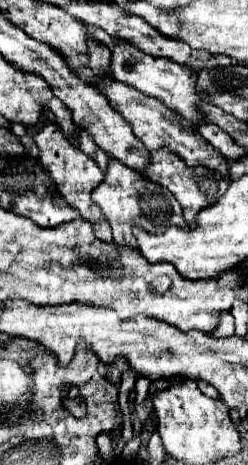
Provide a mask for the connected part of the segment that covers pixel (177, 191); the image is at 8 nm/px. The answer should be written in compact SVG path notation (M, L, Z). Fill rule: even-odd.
M167 146L163 148L157 148L157 150L151 150L149 152L151 156L151 162L147 164L145 170L141 170L143 176L147 176L149 180L161 184L161 186L167 186L167 190L177 198L177 202L181 204L183 208L183 216L185 216L185 222L191 224L197 216L197 212L205 206L211 206L215 204L215 200L219 200L219 196L227 190L229 182L223 174L219 172L211 172L209 168L203 168L203 166L187 166L185 160L181 160L175 152L171 152ZM207 196L207 200L205 200Z

